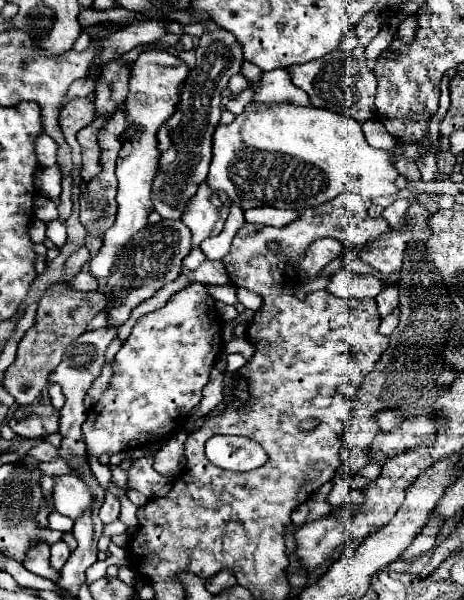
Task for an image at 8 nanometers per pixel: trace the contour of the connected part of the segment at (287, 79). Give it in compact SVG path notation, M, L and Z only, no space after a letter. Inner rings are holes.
M279 67L273 71L261 73L259 83L255 85L253 101L257 103L293 103L293 105L311 105L309 95L303 89L291 83L291 75L287 69Z

